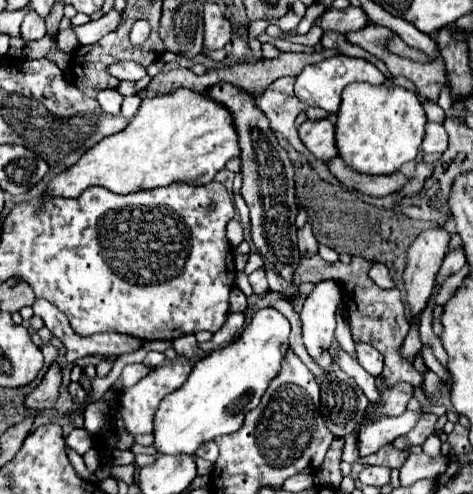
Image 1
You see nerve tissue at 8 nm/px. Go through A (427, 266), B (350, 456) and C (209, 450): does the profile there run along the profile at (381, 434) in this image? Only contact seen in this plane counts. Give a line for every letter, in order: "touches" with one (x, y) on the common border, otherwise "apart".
A: apart
B: touches (356, 444)
C: apart

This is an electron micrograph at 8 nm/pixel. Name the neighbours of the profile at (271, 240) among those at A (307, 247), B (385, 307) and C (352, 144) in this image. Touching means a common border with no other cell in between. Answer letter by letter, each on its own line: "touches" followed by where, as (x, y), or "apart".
A: touches (297, 244)
B: touches (296, 269)
C: apart

